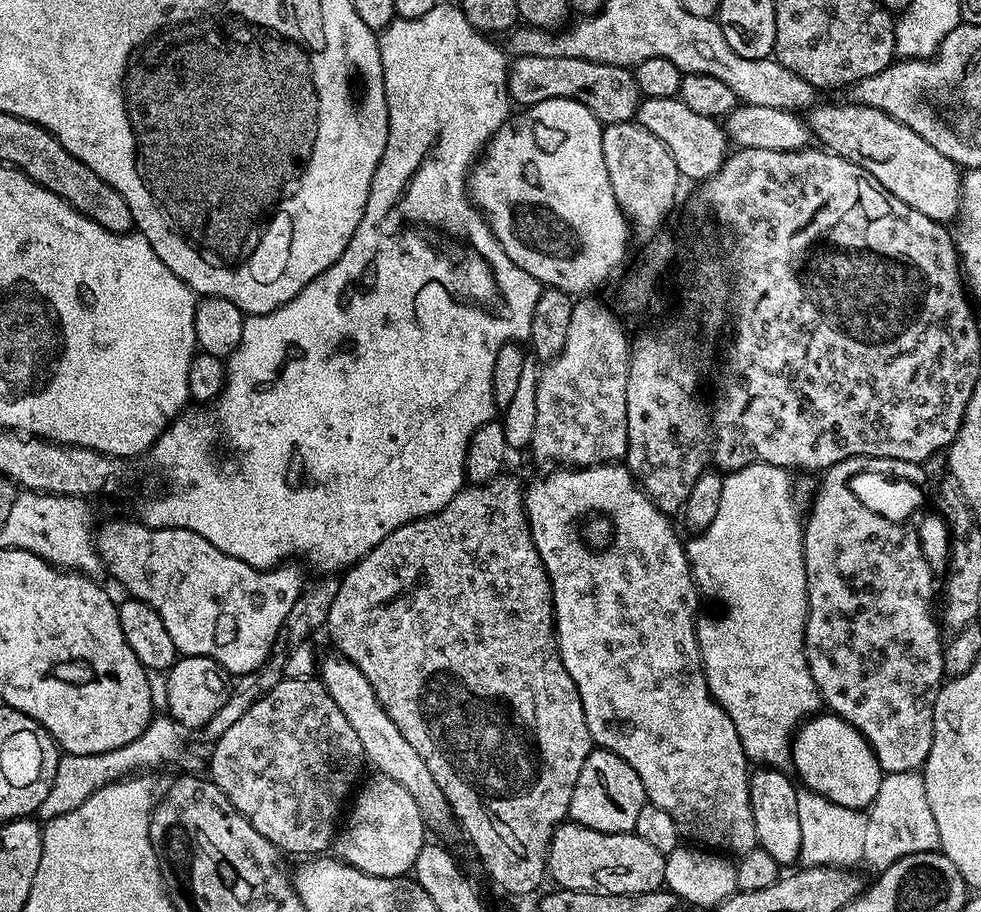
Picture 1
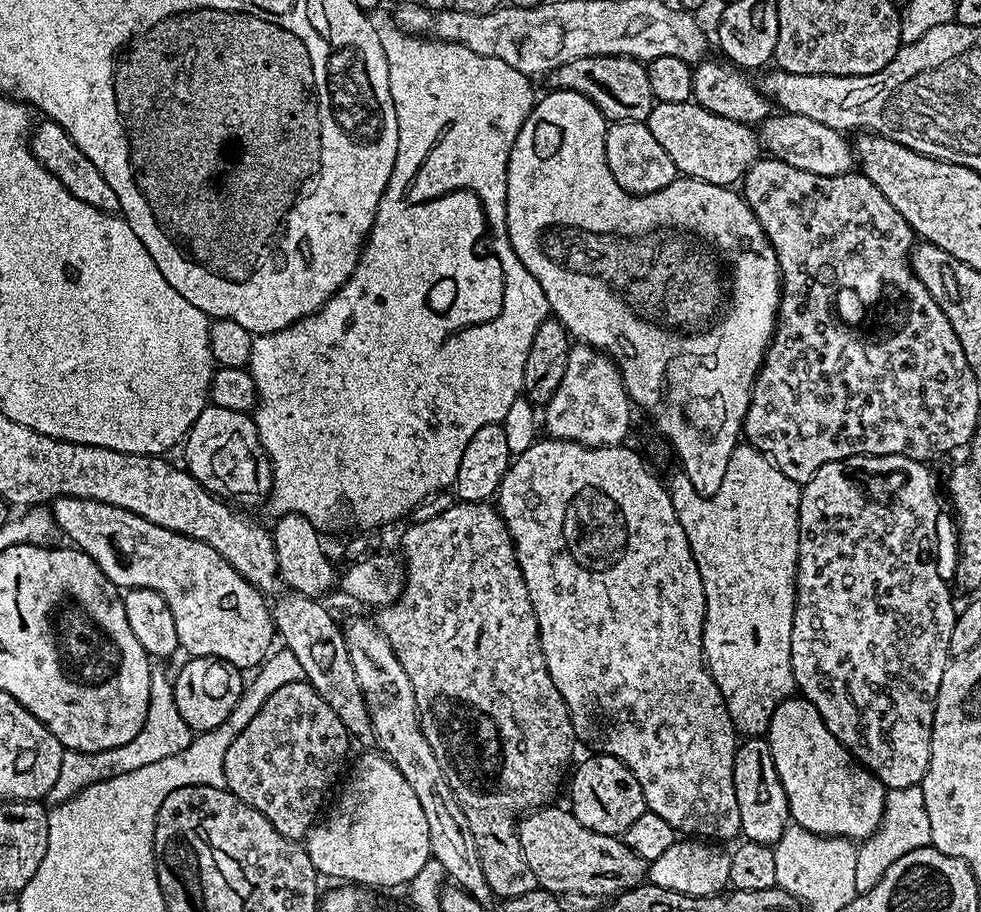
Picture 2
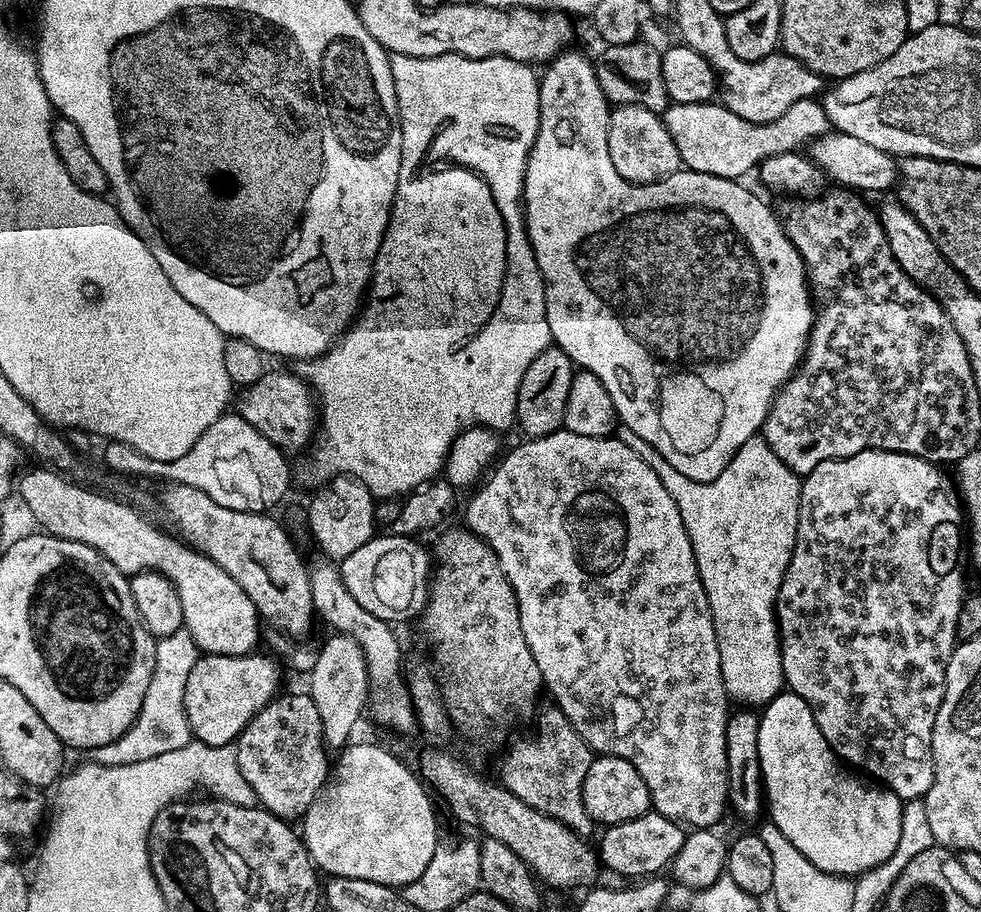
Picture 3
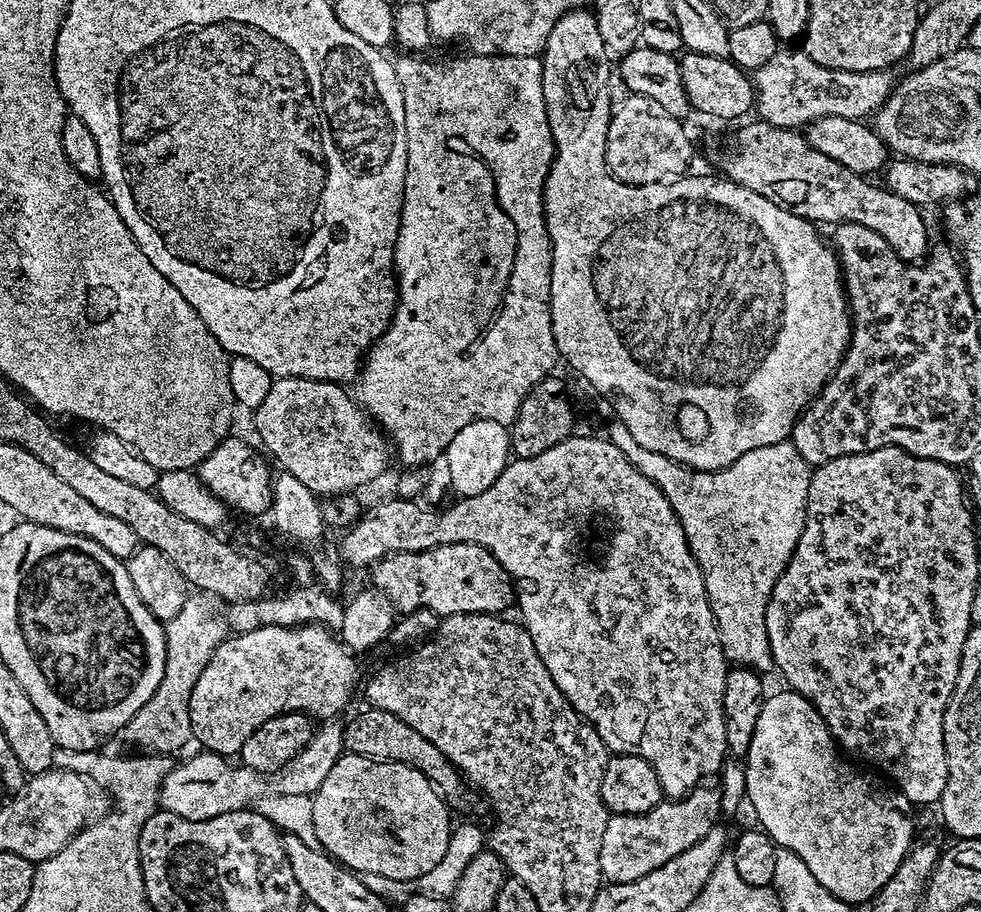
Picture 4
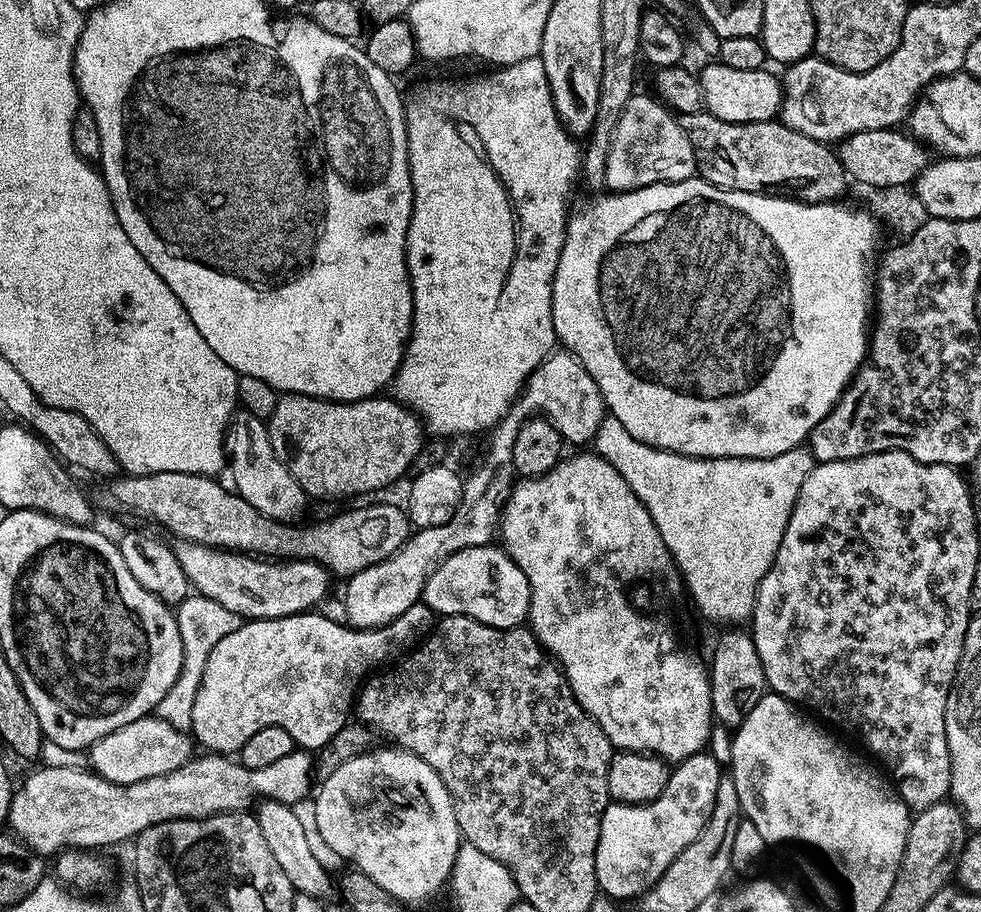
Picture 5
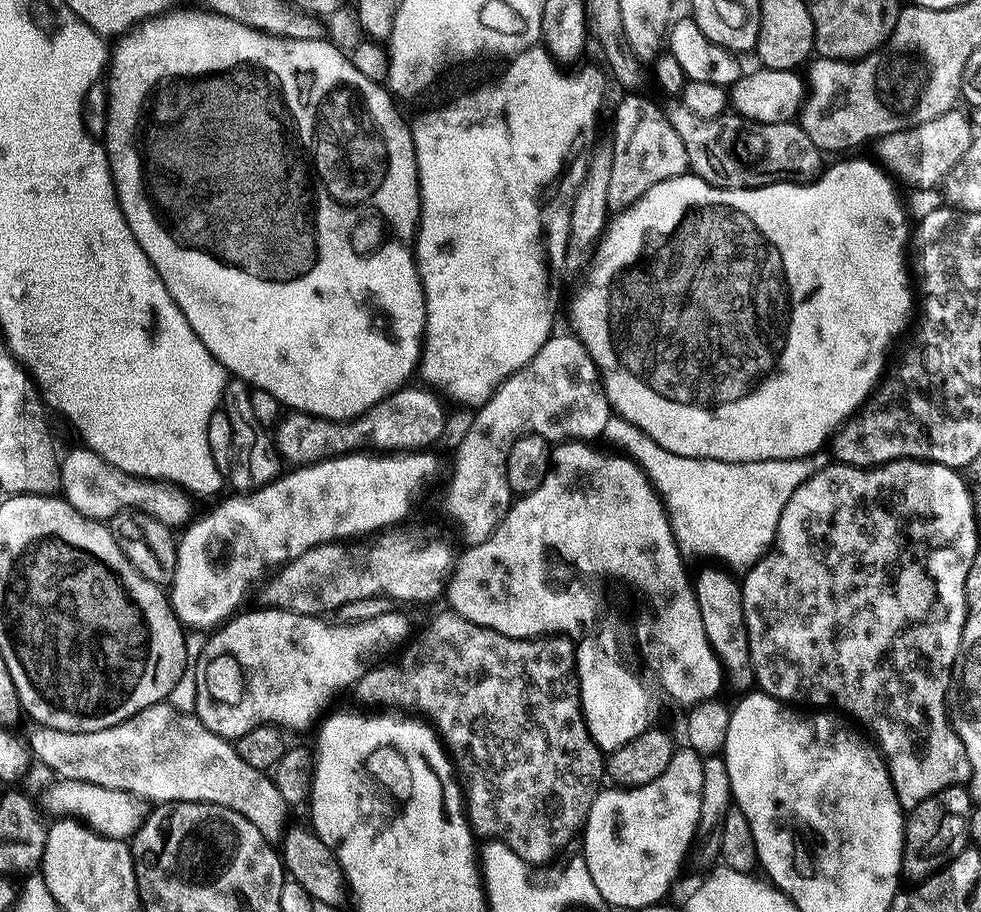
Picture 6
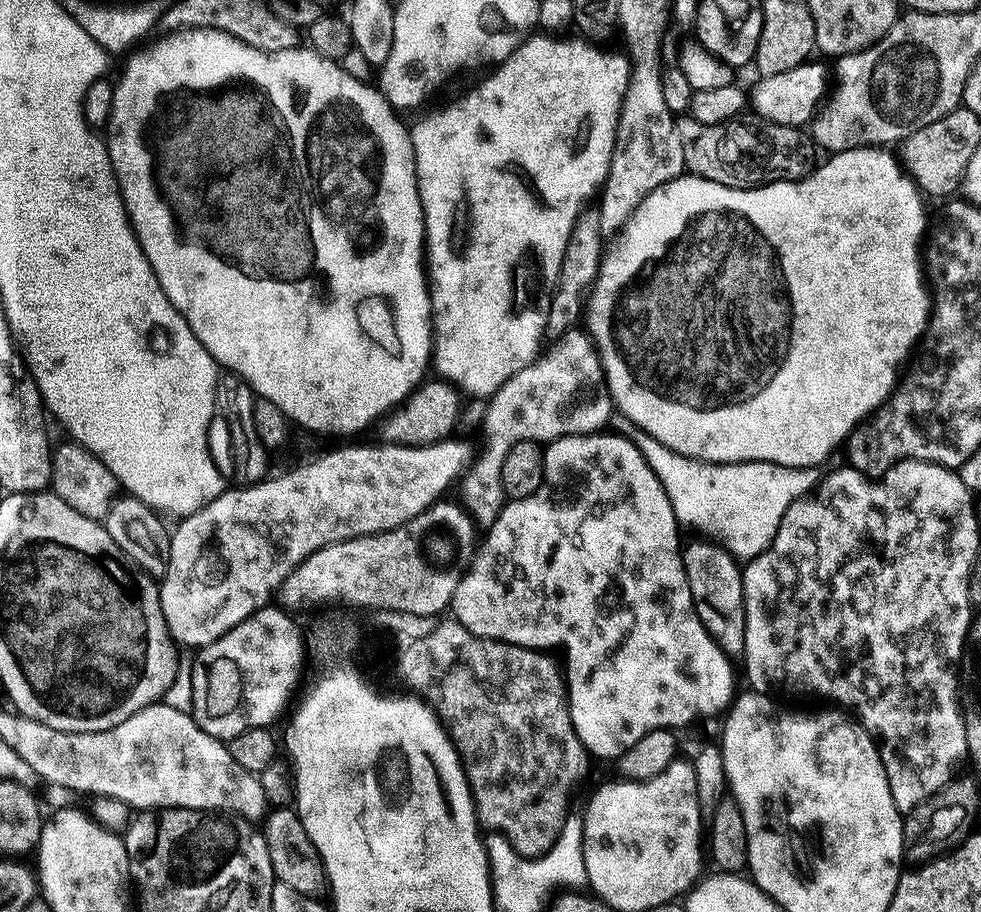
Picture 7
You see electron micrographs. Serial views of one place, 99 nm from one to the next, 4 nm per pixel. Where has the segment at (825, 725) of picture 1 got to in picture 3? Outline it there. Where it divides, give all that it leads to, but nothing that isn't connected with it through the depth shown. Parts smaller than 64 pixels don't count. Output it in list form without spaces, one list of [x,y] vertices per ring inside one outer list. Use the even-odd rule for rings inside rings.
[[[781,692],[763,705],[759,717],[758,762],[764,775],[766,812],[772,815],[771,827],[786,834],[786,838],[790,838],[790,842],[794,842],[794,846],[798,846],[798,850],[802,850],[802,854],[818,866],[818,870],[829,872],[832,876],[856,878],[872,867],[886,863],[894,854],[902,834],[904,804],[900,797],[845,767],[836,751],[826,742],[822,730],[818,730],[812,707],[797,692]]]

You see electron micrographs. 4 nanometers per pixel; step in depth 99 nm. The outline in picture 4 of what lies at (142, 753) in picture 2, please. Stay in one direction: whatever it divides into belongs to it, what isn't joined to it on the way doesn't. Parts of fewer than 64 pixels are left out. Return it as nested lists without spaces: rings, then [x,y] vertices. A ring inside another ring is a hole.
[[[190,606],[178,614],[177,618],[165,623],[165,632],[167,658],[162,682],[150,701],[142,706],[142,710],[123,729],[122,734],[126,736],[128,743],[142,748],[141,751],[172,756],[193,741],[189,712],[190,694],[216,648],[227,637],[228,630],[222,619],[212,616],[202,608]]]

